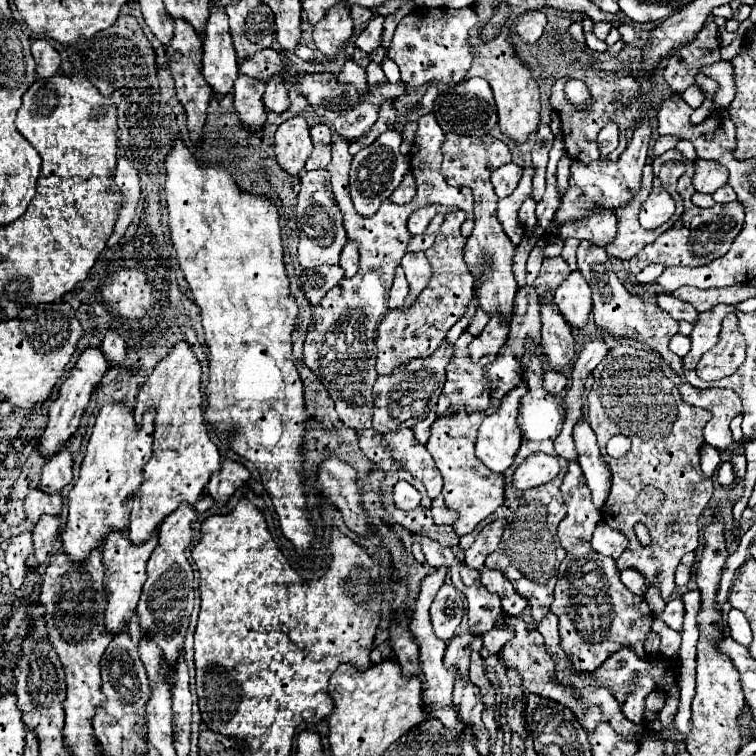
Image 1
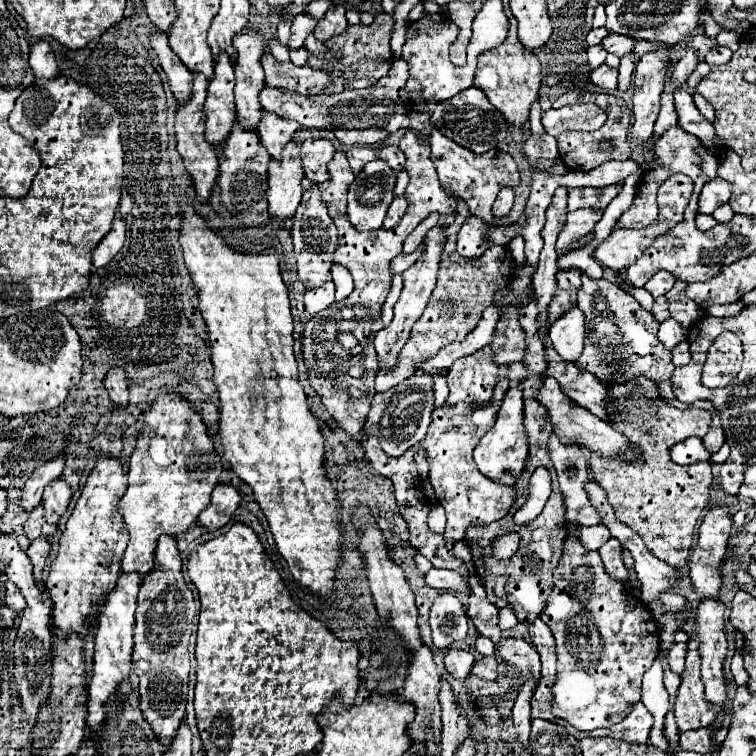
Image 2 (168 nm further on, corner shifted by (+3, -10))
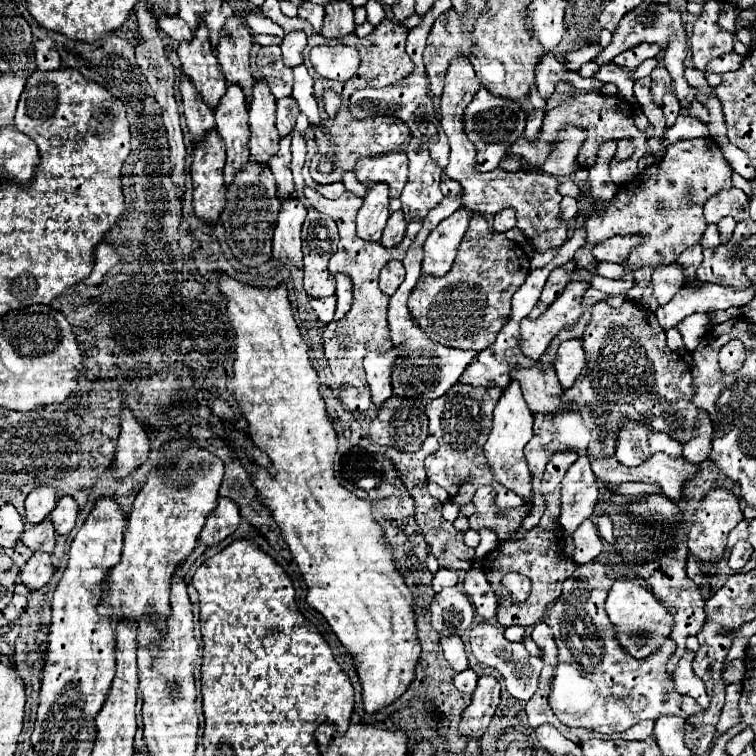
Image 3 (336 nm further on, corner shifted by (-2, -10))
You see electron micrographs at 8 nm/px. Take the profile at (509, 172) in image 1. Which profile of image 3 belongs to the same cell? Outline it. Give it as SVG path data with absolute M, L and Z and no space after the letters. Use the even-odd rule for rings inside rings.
M501 209L493 217L493 229L499 233L505 233L515 227L515 211L513 209Z

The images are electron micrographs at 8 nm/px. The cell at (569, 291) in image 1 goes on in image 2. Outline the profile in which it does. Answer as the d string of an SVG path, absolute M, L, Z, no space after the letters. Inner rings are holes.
M574 307L566 315L562 315L552 325L550 339L562 361L576 363L584 349L584 313Z

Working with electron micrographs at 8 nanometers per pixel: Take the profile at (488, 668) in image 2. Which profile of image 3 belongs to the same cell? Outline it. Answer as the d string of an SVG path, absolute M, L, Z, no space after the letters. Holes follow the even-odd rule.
M483 675L479 677L477 689L473 693L473 703L465 709L463 713L463 723L459 723L459 733L461 735L471 735L471 737L481 737L491 723L491 717L499 705L499 691L501 683L493 675Z

